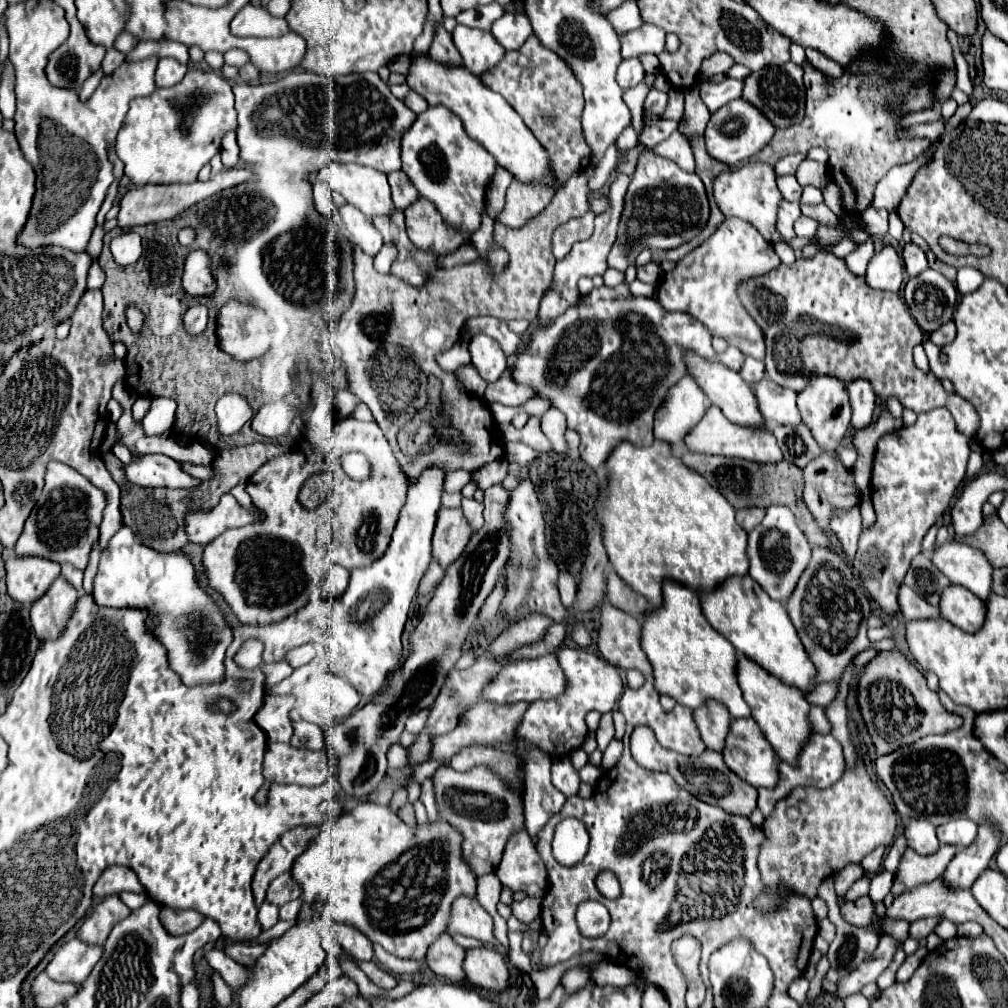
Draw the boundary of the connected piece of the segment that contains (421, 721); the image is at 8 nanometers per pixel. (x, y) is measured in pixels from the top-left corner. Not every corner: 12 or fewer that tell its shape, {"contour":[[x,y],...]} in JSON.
{"contour":[[429,709],[413,713],[407,721],[409,733],[421,733],[425,727]]}

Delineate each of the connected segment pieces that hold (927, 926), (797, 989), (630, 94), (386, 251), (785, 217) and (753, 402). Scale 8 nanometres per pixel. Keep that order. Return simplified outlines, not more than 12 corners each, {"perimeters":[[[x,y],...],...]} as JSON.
{"perimeters":[[[925,917],[911,923],[909,935],[925,939],[943,917]],[[797,977],[789,985],[789,995],[797,1003],[805,1003],[809,981]],[[645,79],[626,90],[623,99],[632,114],[637,135],[643,129],[643,103],[648,94]],[[385,243],[375,257],[377,271],[389,273],[397,247]],[[781,200],[777,229],[787,241],[795,237],[793,223],[801,215],[799,203]],[[689,353],[689,373],[729,421],[765,427],[737,371]]]}

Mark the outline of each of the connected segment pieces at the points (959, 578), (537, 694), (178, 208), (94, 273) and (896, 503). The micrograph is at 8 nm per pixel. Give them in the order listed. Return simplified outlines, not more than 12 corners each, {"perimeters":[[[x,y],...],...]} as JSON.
{"perimeters":[[[949,541],[931,561],[953,585],[983,601],[993,565],[983,551]],[[555,655],[515,661],[481,691],[491,703],[533,703],[565,691]],[[249,169],[209,181],[145,185],[119,201],[119,227],[159,223],[245,183]],[[99,263],[91,265],[87,287],[101,289],[105,283],[105,273]],[[947,409],[877,441],[853,567],[885,615],[965,477]]]}

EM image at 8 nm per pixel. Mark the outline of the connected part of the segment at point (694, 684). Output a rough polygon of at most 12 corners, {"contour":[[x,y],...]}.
{"contour":[[663,583],[643,617],[655,689],[691,709],[751,717],[737,651],[699,595]]}

